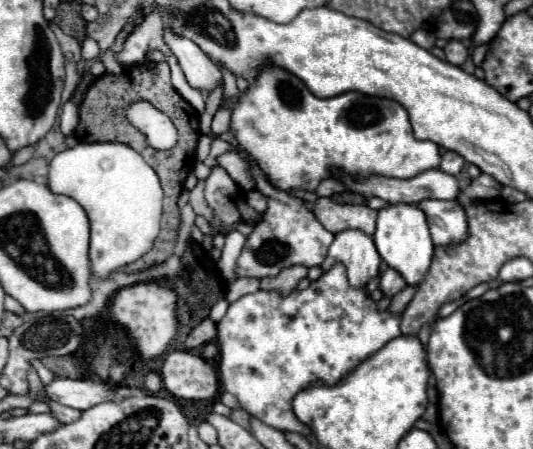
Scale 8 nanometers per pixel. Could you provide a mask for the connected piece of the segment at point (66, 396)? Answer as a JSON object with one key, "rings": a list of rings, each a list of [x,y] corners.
{"rings":[[[58,377],[50,385],[44,385],[44,391],[48,399],[80,411],[102,401],[120,401],[134,393],[134,389],[130,387],[112,387],[92,379],[58,379]]]}

